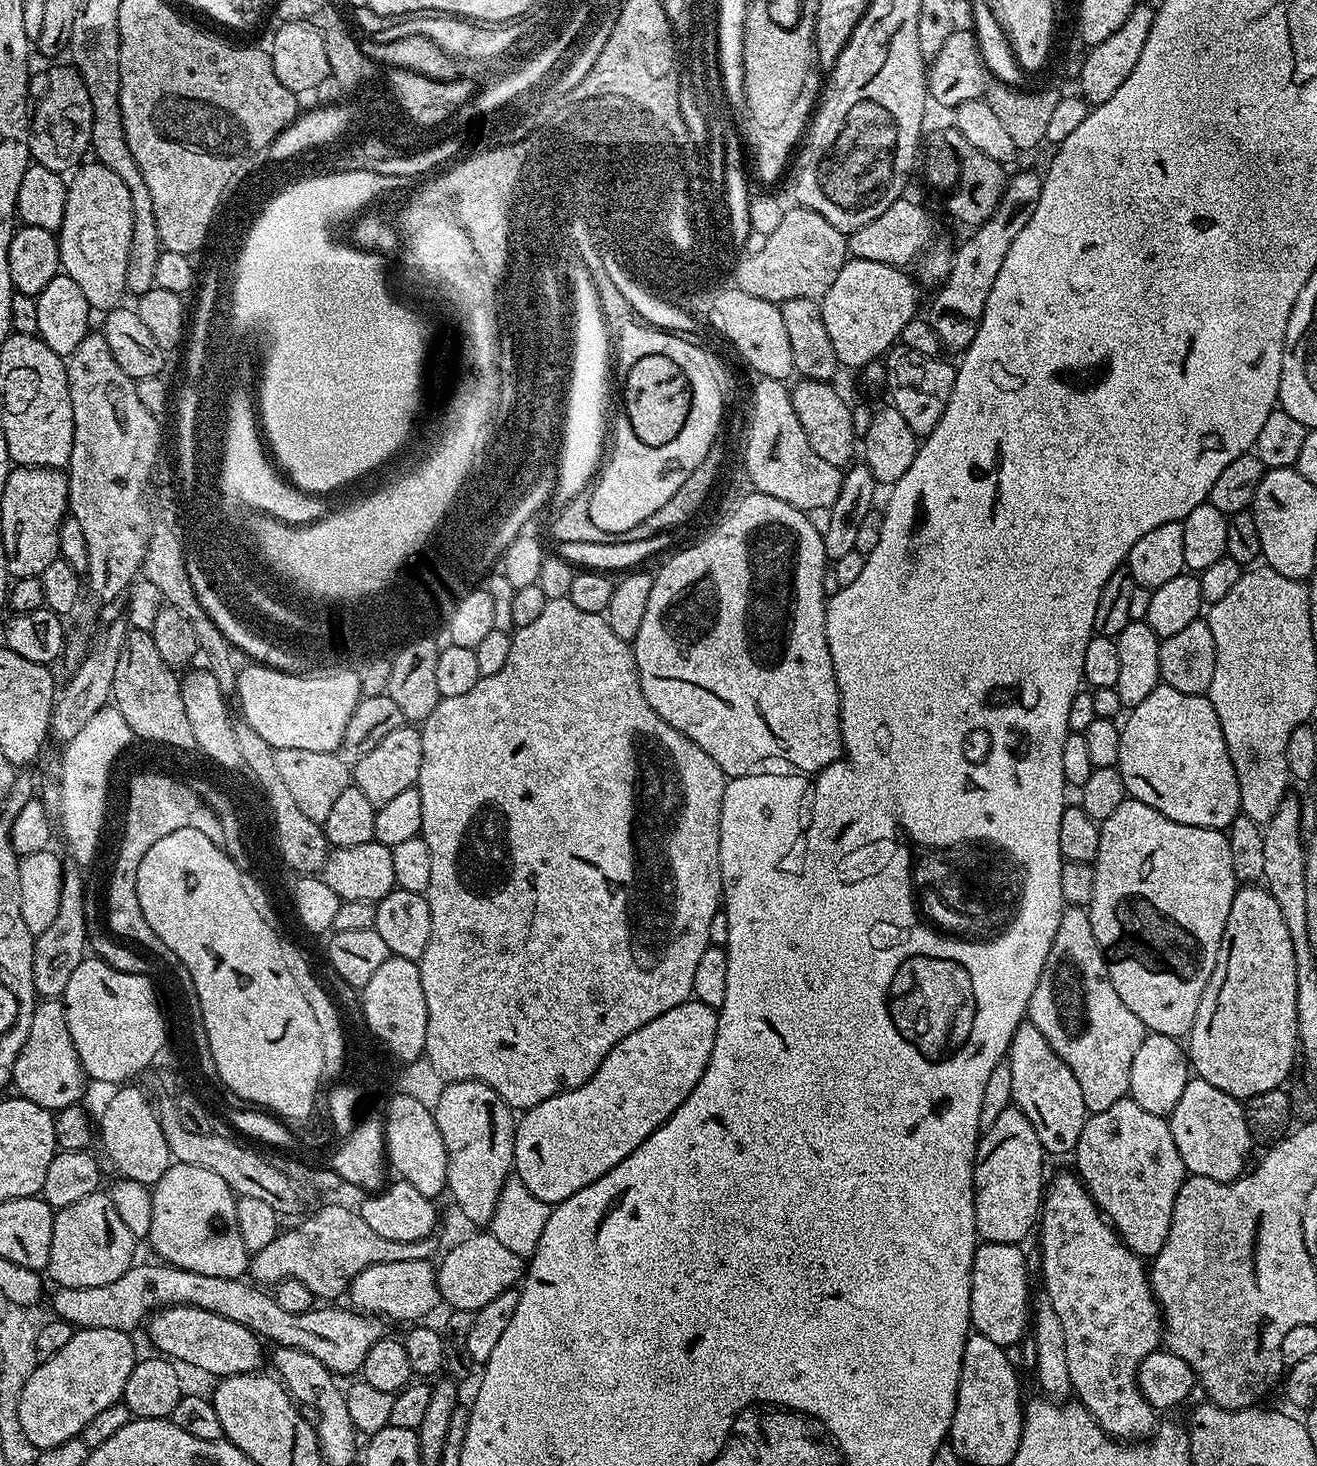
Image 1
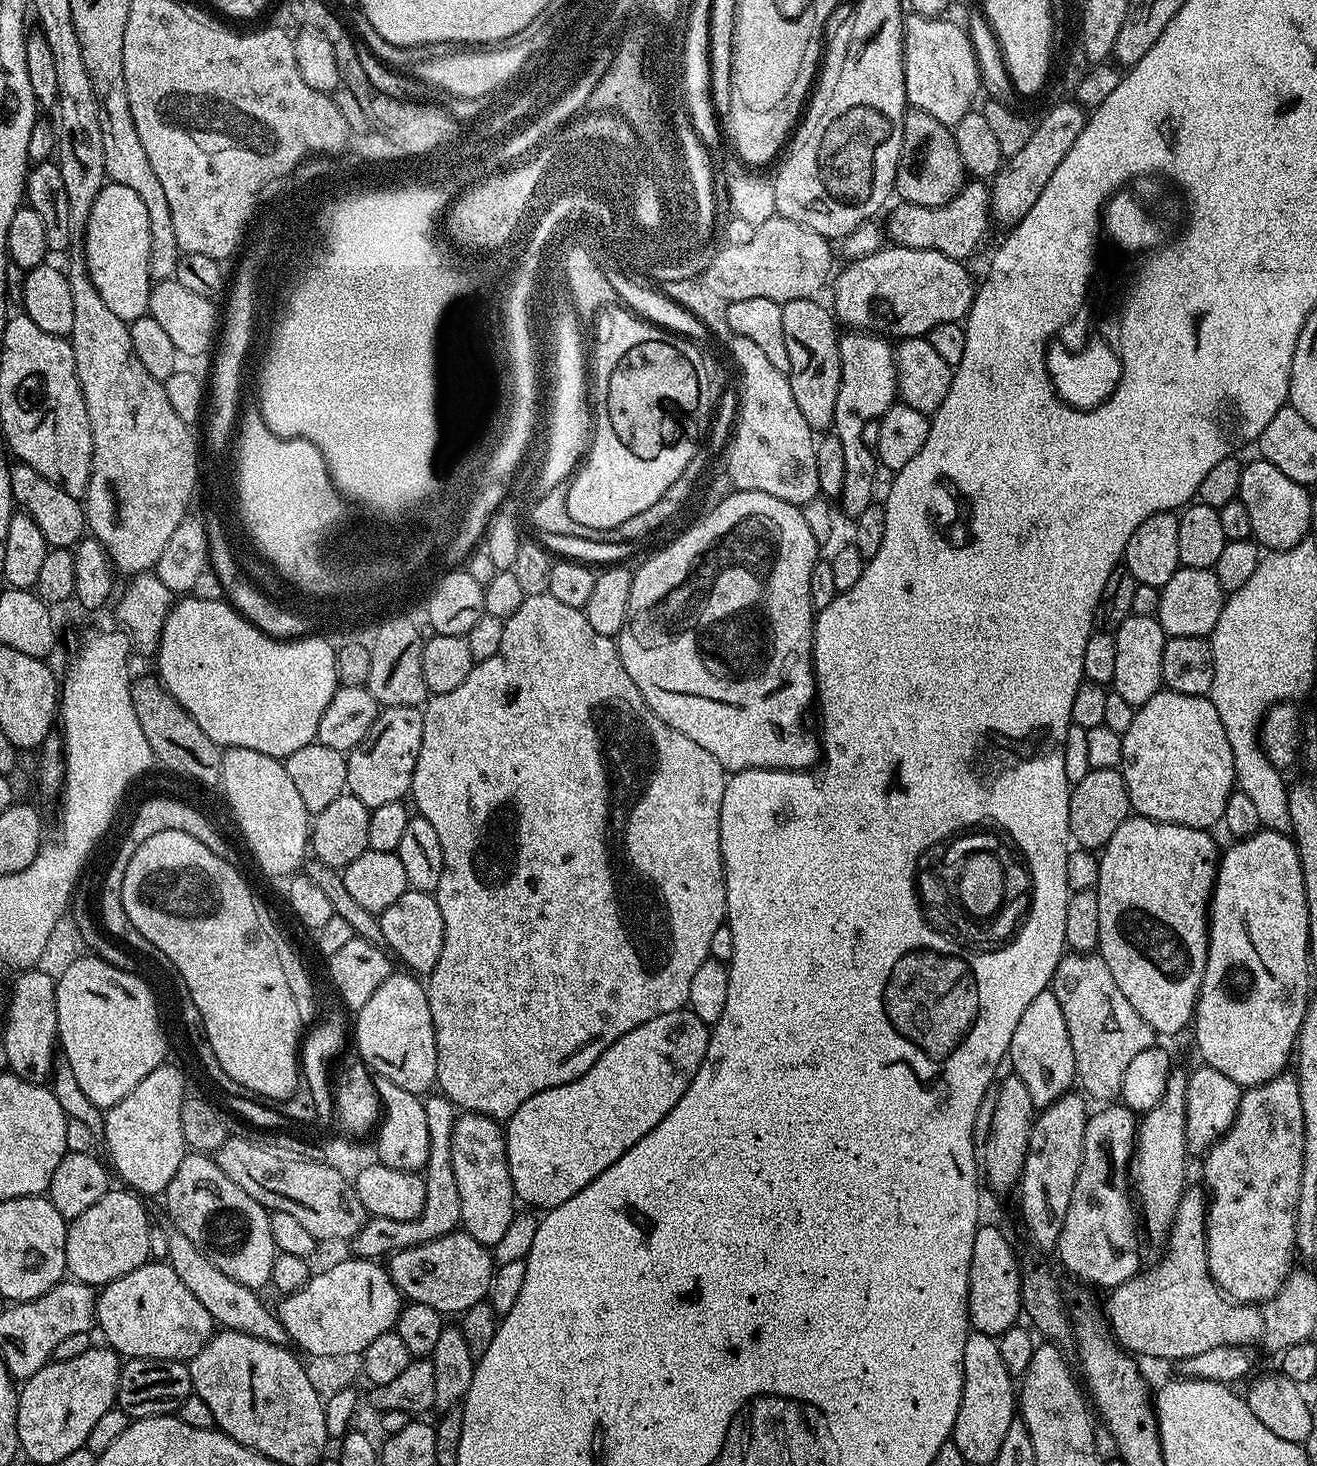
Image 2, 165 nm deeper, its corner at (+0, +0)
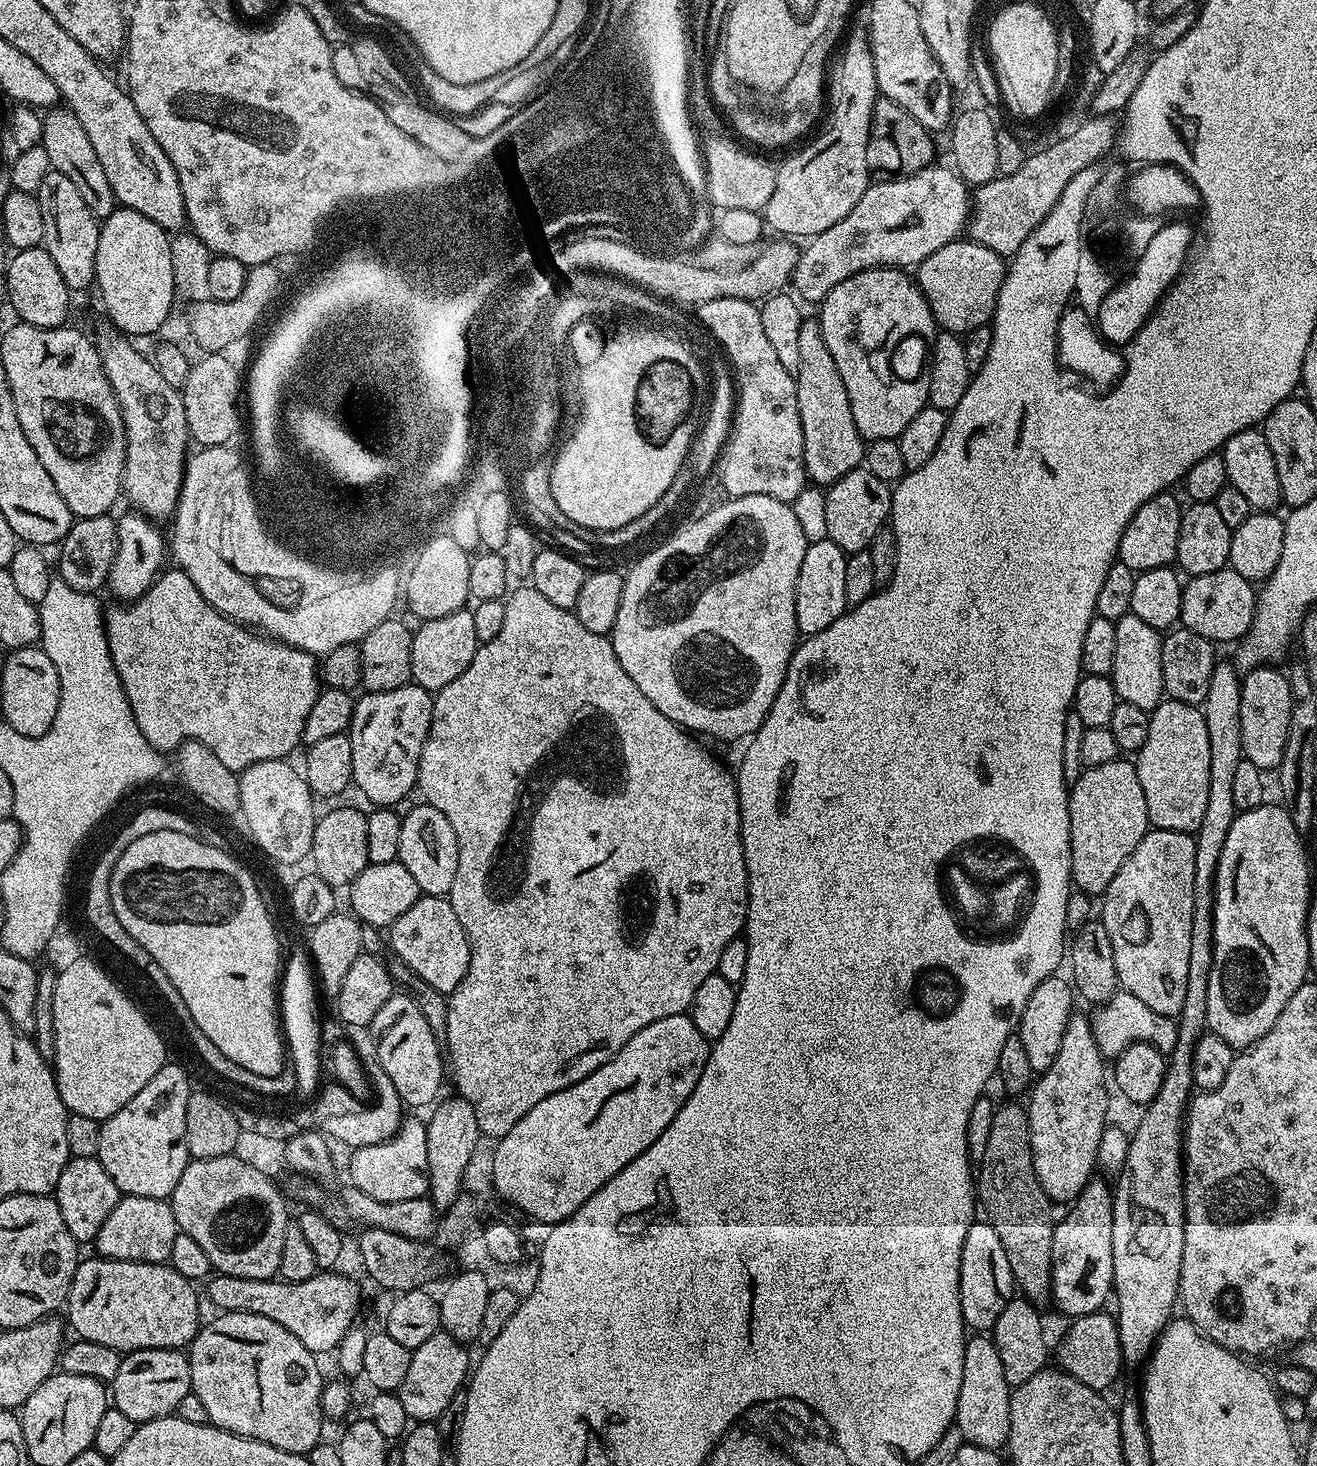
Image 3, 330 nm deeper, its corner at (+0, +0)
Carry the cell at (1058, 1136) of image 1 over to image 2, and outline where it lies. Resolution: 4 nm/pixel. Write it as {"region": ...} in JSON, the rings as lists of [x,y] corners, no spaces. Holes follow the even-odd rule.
{"region":[[[1049,990],[1038,994],[1026,1006],[1018,1027],[1014,1029],[1014,1038],[1010,1038],[1007,1059],[1012,1060],[1011,1071],[1022,1078],[1026,1090],[1032,1099],[1033,1109],[1049,1108],[1055,1100],[1069,1095],[1071,1084],[1076,1080],[1076,1063],[1074,1062],[1074,1046],[1070,1046],[1070,1030],[1066,1030],[1066,1018],[1062,1018],[1062,1006],[1058,1006],[1058,998]]]}

